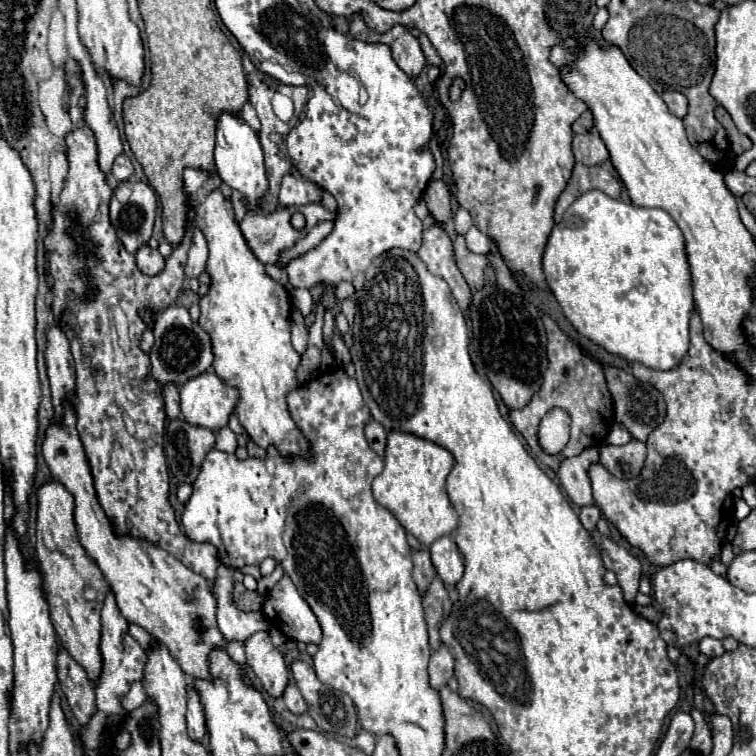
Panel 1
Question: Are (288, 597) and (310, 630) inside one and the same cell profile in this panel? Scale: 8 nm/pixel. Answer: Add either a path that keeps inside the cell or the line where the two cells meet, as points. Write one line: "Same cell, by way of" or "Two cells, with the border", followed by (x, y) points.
Same cell, by way of (302, 615)

